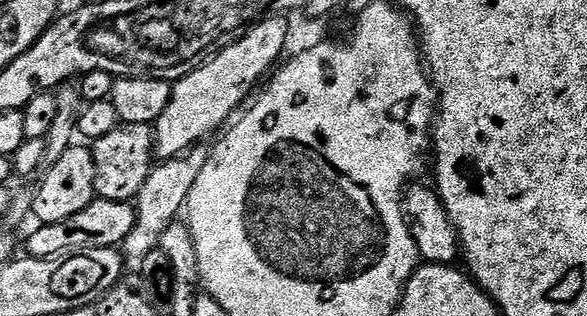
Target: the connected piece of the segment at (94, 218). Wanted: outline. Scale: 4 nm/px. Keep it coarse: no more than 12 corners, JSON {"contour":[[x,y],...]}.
{"contour":[[96,198],[39,224],[26,255],[119,248],[135,205]]}

